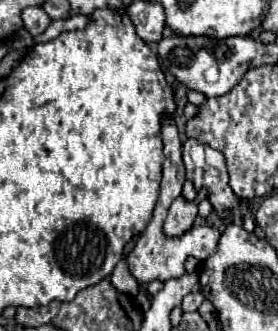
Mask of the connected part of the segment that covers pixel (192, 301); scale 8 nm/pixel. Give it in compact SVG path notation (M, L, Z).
M189 294L189 296L185 296L181 308L183 308L183 312L195 312L201 306L201 302L203 302L203 294Z

